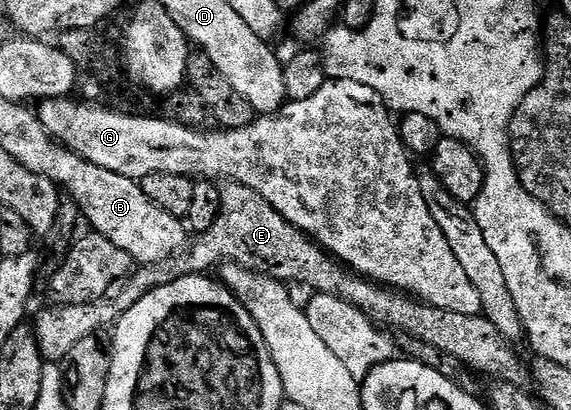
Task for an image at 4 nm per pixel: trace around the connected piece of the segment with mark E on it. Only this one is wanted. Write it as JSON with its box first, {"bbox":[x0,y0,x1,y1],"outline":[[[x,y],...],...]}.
{"bbox":[32,182,526,385],"outline":[[[226,182],[223,185],[223,188],[220,188],[218,217],[212,226],[212,230],[195,235],[192,242],[187,243],[186,247],[179,250],[179,252],[173,252],[164,262],[141,265],[126,280],[126,289],[119,296],[99,298],[92,304],[55,303],[54,308],[44,309],[35,320],[32,320],[36,342],[40,346],[40,354],[43,360],[47,362],[53,362],[53,360],[58,360],[58,362],[66,361],[68,354],[72,354],[74,347],[84,338],[99,335],[103,330],[113,329],[118,319],[124,314],[128,314],[128,310],[132,310],[132,306],[136,306],[136,302],[140,302],[140,298],[144,298],[144,294],[148,294],[160,286],[168,286],[173,280],[179,280],[185,276],[201,276],[209,273],[211,271],[209,268],[214,266],[216,268],[223,262],[233,262],[245,264],[246,267],[255,270],[264,269],[266,275],[273,276],[274,279],[283,281],[287,285],[303,284],[304,287],[311,288],[309,290],[311,293],[328,294],[332,298],[340,298],[344,302],[356,306],[367,316],[379,321],[384,320],[388,324],[386,326],[395,333],[402,332],[403,337],[420,338],[424,342],[428,342],[429,345],[436,346],[444,356],[450,356],[452,359],[458,360],[475,373],[483,374],[482,372],[484,372],[490,376],[489,378],[503,380],[509,384],[521,385],[523,383],[522,379],[526,376],[526,364],[522,361],[521,354],[514,349],[517,347],[496,326],[492,326],[492,322],[486,316],[481,314],[476,316],[456,314],[456,310],[437,308],[401,290],[395,290],[367,277],[359,276],[357,272],[347,268],[341,260],[331,256],[314,237],[307,236],[299,228],[292,226],[292,222],[288,222],[288,218],[284,218],[284,214],[276,211],[272,206],[272,202],[264,202],[264,198],[260,198],[260,194],[256,194],[256,190],[233,182]]]}

